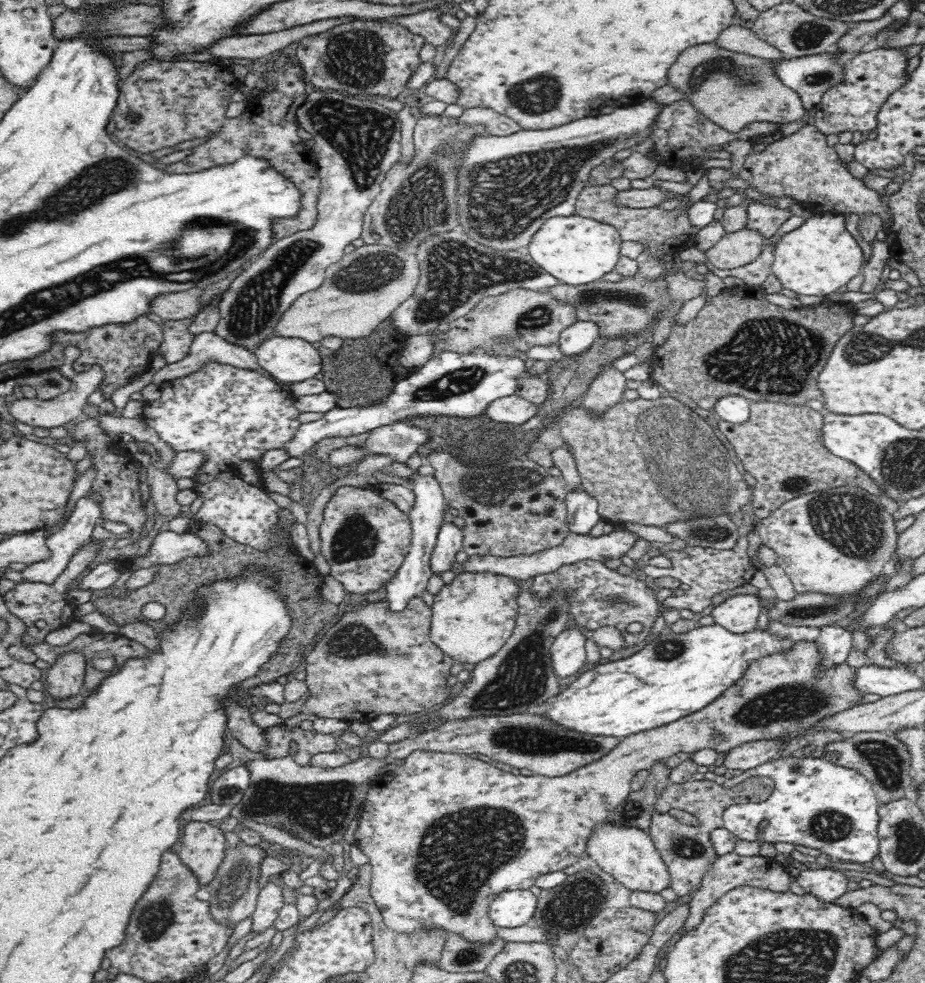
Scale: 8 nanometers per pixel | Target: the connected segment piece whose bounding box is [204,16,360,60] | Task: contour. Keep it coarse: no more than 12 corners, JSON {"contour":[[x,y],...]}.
{"contour":[[326,18],[268,34],[228,36],[204,52],[254,60],[360,18]]}

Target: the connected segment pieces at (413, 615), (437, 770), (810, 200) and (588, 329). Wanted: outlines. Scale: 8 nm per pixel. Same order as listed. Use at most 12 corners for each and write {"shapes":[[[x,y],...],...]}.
{"shapes":[[[362,602],[305,656],[302,713],[369,722],[444,704],[431,607]],[[816,641],[566,776],[412,752],[355,844],[398,934],[498,936],[489,904],[581,858],[638,771],[862,704]],[[814,124],[748,155],[735,178],[814,214],[876,215],[854,178]],[[577,320],[562,330],[563,356],[574,359],[598,337],[595,322]]]}

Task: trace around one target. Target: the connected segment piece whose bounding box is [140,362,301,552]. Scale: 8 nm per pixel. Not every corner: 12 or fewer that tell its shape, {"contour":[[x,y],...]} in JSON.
{"contour":[[208,362],[140,418],[192,477],[210,523],[260,551],[291,537],[259,465],[300,428],[290,389]]}

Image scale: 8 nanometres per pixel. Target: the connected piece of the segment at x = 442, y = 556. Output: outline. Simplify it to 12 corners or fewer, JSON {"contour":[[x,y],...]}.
{"contour":[[460,522],[440,524],[429,560],[434,575],[458,570]]}

